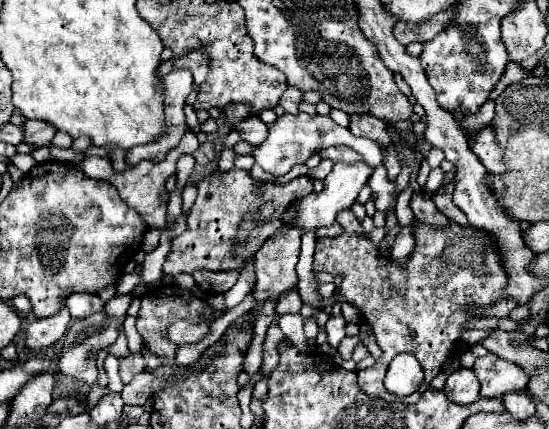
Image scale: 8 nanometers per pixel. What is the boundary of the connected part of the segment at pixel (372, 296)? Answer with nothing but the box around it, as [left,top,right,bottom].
[313,221,507,403]

